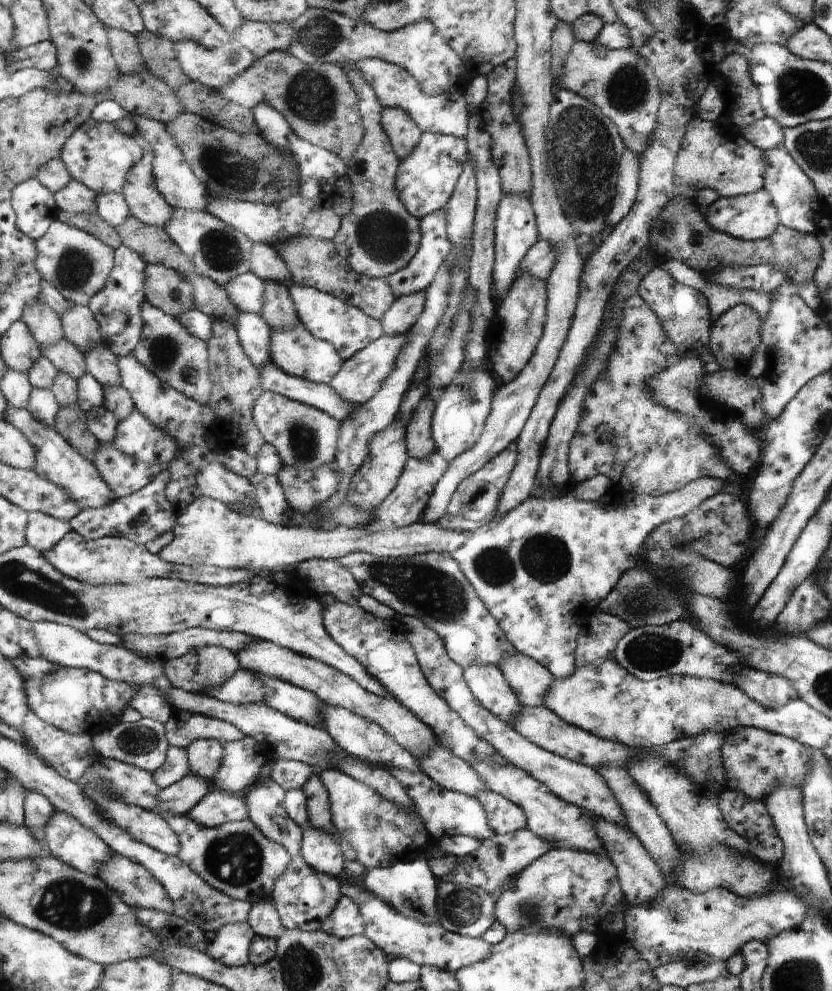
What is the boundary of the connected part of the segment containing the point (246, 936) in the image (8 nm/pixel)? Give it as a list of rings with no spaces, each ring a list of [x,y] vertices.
[[[235,922],[207,934],[210,942],[208,951],[216,960],[233,967],[249,963],[256,934],[247,922]]]

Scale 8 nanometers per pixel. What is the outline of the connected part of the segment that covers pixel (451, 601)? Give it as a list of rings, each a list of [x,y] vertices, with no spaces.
[[[356,552],[337,558],[336,562],[342,568],[346,568],[356,578],[358,584],[370,582],[370,588],[372,588],[370,596],[374,600],[378,600],[380,604],[386,604],[400,616],[408,615],[412,618],[418,618],[428,628],[432,628],[444,640],[453,661],[459,663],[463,668],[470,666],[470,664],[502,668],[504,660],[517,653],[509,639],[506,638],[505,631],[501,629],[500,623],[490,614],[489,609],[482,602],[481,597],[474,590],[461,567],[448,554],[428,552],[415,554],[413,557],[384,558],[364,552]]]

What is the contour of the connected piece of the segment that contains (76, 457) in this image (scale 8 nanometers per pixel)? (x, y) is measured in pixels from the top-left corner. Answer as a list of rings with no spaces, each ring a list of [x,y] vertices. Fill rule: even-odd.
[[[10,403],[10,412],[6,414],[7,421],[17,426],[33,442],[34,448],[38,450],[38,460],[35,466],[36,472],[39,472],[44,478],[53,480],[58,486],[62,486],[74,500],[80,502],[82,510],[92,510],[97,508],[106,508],[108,504],[116,501],[116,492],[110,488],[110,484],[102,478],[98,466],[95,462],[82,456],[57,428],[50,428],[36,420],[30,409],[21,409],[12,406]]]

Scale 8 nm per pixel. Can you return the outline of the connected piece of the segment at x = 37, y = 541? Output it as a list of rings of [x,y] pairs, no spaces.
[[[29,512],[29,544],[42,554],[48,554],[73,531],[71,522],[58,520],[44,512]]]

